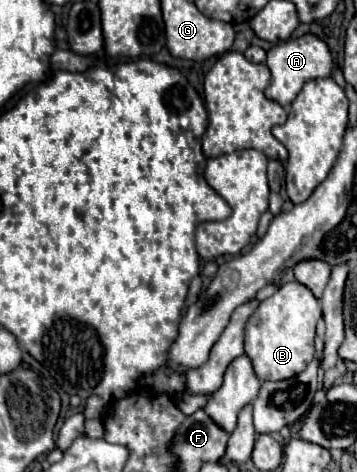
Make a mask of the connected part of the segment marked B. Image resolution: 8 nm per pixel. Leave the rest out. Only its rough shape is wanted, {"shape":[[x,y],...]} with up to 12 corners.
{"shape":[[286,282],[246,324],[260,382],[294,378],[314,358],[314,294]]}

